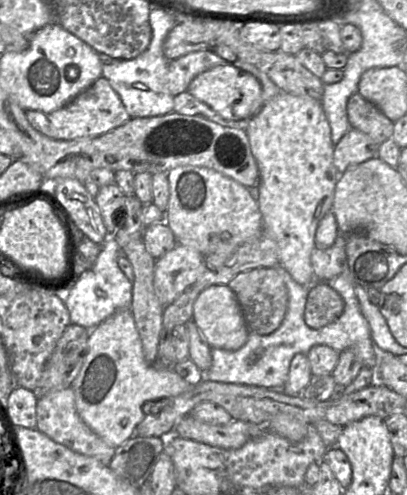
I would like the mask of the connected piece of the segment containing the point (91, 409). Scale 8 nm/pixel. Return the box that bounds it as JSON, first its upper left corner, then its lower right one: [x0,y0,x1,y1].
[72,309,193,448]

